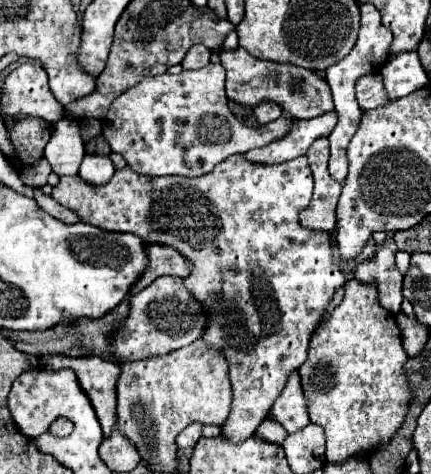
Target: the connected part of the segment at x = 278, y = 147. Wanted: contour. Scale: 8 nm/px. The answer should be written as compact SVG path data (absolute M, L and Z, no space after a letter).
M335 112L323 114L319 118L311 118L311 120L299 120L285 138L275 140L269 146L263 146L263 148L255 148L251 152L245 152L243 156L249 162L263 162L263 164L289 162L289 160L293 160L297 156L307 154L309 146L317 138L327 136L333 130L335 124L337 124Z

